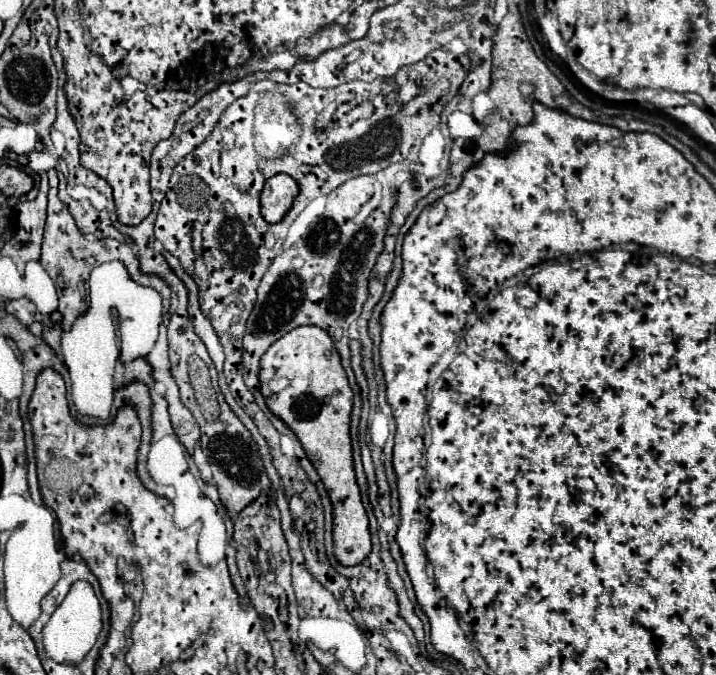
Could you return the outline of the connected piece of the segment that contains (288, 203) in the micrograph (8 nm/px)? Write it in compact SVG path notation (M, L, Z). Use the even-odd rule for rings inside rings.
M276 174L272 176L264 190L262 190L262 198L260 198L260 210L266 222L270 224L278 224L288 210L292 208L296 196L298 196L300 188L296 184L294 178L290 178L288 174Z

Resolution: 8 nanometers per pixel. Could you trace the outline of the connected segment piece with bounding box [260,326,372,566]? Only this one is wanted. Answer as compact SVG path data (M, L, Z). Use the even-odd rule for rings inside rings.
M300 326L276 340L260 360L260 392L268 408L298 436L330 494L334 506L334 556L344 566L360 564L370 554L372 540L352 460L352 388L330 334L318 326ZM274 378L286 378L288 386L272 392L270 380Z

